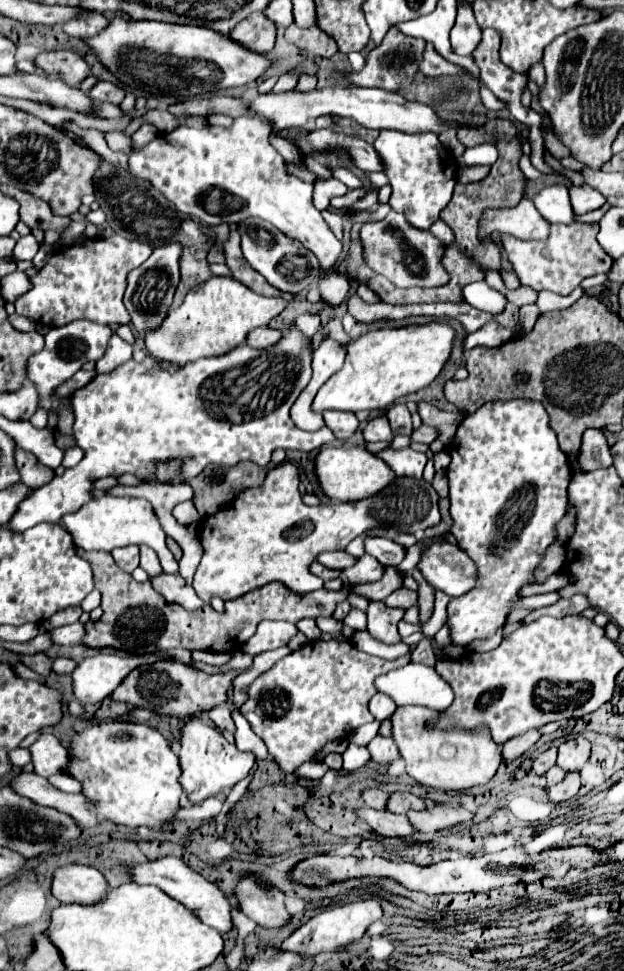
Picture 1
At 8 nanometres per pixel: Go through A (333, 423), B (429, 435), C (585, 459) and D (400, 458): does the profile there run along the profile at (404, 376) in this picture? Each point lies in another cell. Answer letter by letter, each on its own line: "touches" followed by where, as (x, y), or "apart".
A: touches (340, 410)
B: apart
C: apart
D: apart

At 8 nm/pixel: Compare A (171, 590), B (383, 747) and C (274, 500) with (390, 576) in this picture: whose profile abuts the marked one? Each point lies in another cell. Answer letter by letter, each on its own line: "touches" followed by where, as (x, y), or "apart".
A: touches (172, 602)
B: apart
C: touches (280, 583)

